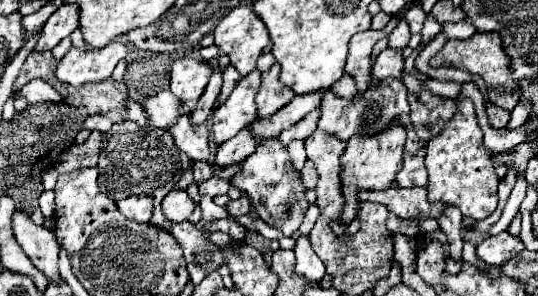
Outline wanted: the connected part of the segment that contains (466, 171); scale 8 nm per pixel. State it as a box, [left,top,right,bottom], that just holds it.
[425,98,499,220]

